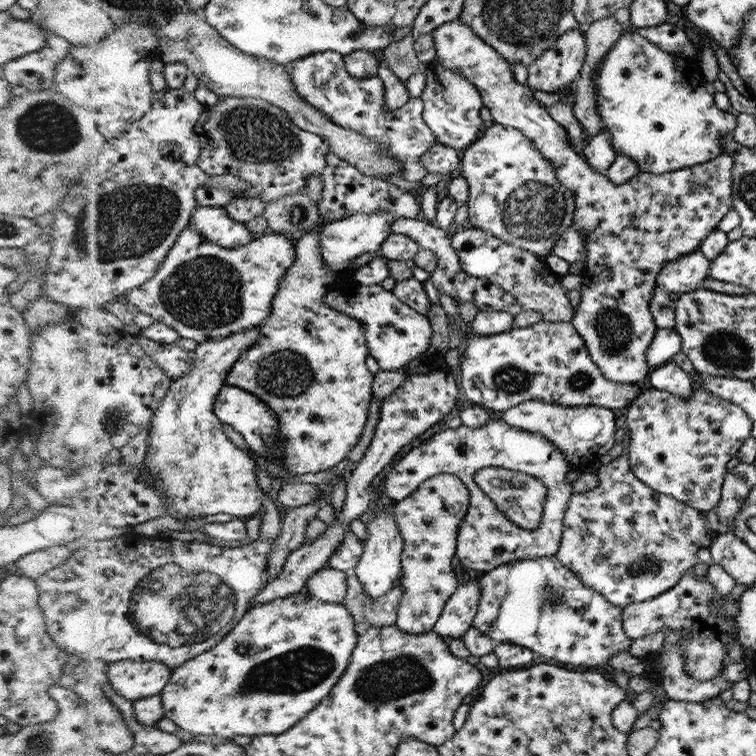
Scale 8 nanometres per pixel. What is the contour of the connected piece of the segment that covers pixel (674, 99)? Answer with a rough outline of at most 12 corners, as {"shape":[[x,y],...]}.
{"shape":[[626,28],[595,80],[617,156],[666,174],[723,154],[736,113],[695,60]]}

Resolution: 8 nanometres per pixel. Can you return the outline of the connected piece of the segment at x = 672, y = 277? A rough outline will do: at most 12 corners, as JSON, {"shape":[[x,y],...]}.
{"shape":[[701,251],[664,265],[658,286],[668,293],[702,286],[710,260]]}

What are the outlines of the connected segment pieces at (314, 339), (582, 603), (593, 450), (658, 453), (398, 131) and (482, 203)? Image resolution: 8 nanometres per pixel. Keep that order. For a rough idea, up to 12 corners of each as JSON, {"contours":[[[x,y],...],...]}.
{"contours":[[[322,228],[297,244],[227,384],[281,418],[289,476],[326,472],[373,398]],[[555,556],[481,574],[474,626],[598,669],[623,609]],[[530,400],[508,426],[544,435],[579,472],[616,450],[616,410]],[[693,384],[628,407],[628,459],[704,513],[754,423]],[[338,51],[288,67],[298,92],[346,130],[428,173],[438,140],[411,98],[387,111],[383,79],[356,78]],[[494,122],[461,151],[468,223],[546,258],[575,198]]]}

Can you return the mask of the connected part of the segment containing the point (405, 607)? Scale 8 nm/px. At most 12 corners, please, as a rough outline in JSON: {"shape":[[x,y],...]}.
{"shape":[[455,474],[395,505],[403,537],[396,626],[433,630],[460,582],[471,502]]}

